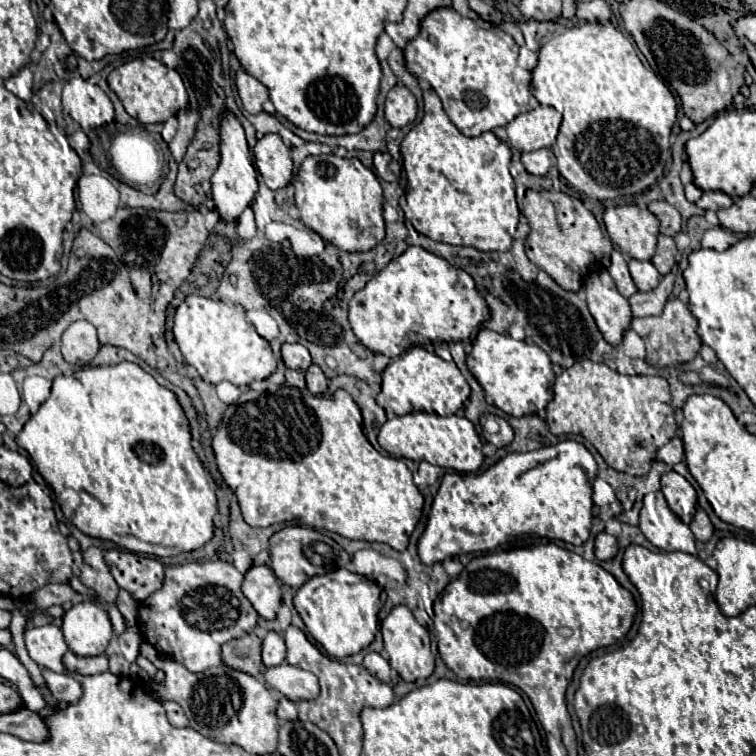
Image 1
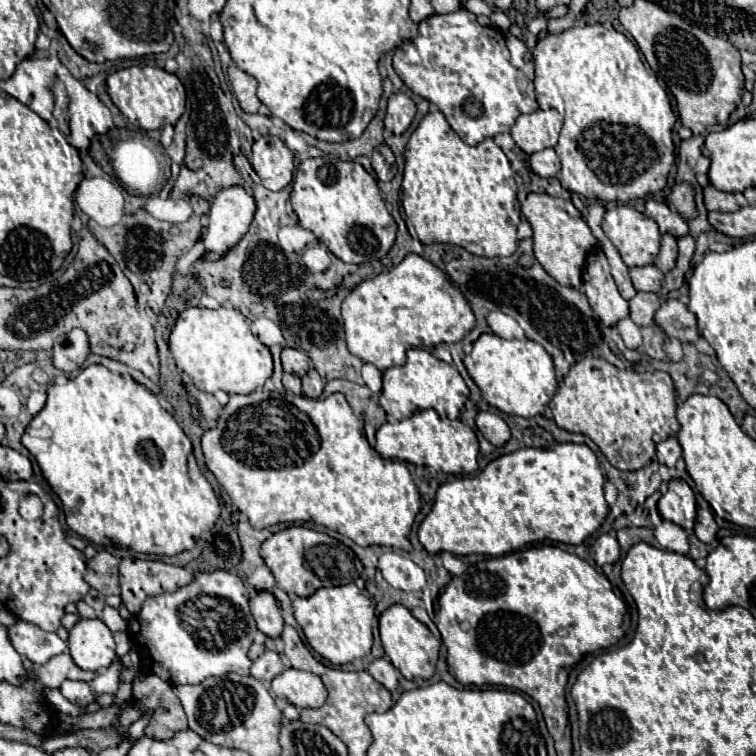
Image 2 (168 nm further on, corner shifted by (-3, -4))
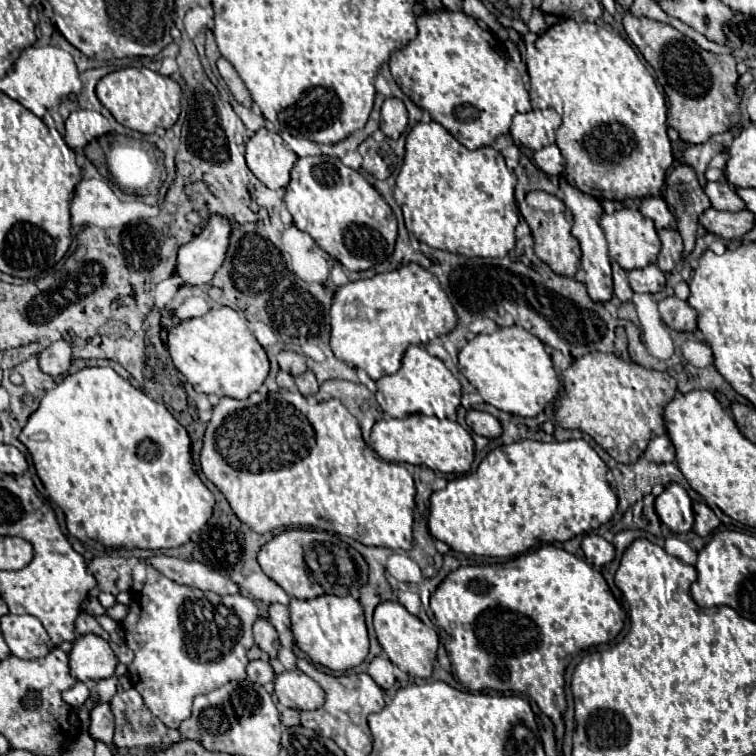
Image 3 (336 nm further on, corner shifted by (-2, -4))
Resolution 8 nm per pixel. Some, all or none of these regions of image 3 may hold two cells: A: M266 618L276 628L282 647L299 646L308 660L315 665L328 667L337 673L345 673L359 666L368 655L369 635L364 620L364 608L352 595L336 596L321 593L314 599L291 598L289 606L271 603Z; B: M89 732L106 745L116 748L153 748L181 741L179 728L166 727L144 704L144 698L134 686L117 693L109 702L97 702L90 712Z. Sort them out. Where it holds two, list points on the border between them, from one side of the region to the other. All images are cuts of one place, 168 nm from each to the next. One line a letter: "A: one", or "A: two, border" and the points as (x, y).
A: two, border (289, 606), (291, 632), (295, 644)
B: two, border (109, 702), (111, 713), (114, 717), (112, 744)

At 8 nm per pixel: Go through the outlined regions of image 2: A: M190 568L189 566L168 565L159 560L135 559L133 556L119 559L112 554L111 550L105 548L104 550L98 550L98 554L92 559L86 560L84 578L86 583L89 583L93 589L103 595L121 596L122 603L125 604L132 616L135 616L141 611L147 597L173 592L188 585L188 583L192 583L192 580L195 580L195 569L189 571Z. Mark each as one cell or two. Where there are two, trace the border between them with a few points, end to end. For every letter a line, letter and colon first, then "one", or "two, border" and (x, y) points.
A: two, border (121, 559), (118, 565), (120, 595)

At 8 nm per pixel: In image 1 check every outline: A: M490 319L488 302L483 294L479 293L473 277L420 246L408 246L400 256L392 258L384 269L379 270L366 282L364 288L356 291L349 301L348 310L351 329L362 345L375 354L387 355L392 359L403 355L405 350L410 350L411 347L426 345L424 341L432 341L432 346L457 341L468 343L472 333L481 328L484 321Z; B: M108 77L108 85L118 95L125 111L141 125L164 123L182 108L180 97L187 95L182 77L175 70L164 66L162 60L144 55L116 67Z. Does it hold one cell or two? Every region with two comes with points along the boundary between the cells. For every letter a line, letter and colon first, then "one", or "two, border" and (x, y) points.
A: one
B: one

